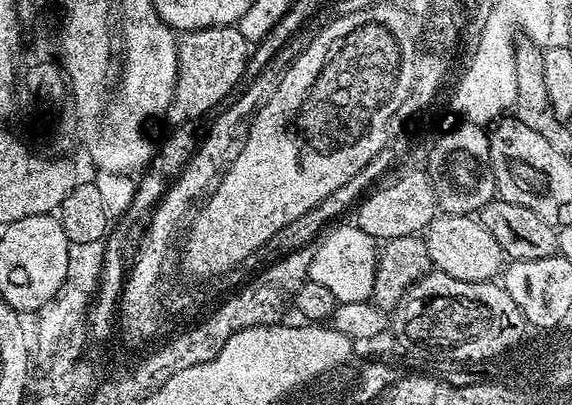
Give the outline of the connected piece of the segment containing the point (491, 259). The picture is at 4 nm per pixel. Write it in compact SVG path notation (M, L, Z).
M440 213L423 232L432 265L445 275L469 282L492 281L502 271L505 255L497 240L474 215Z

